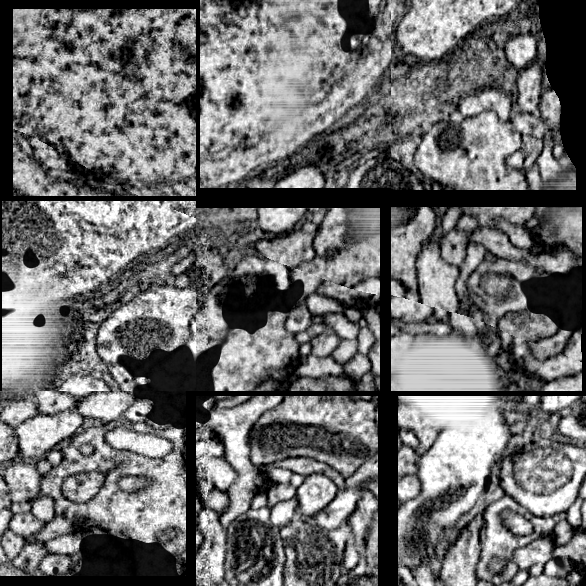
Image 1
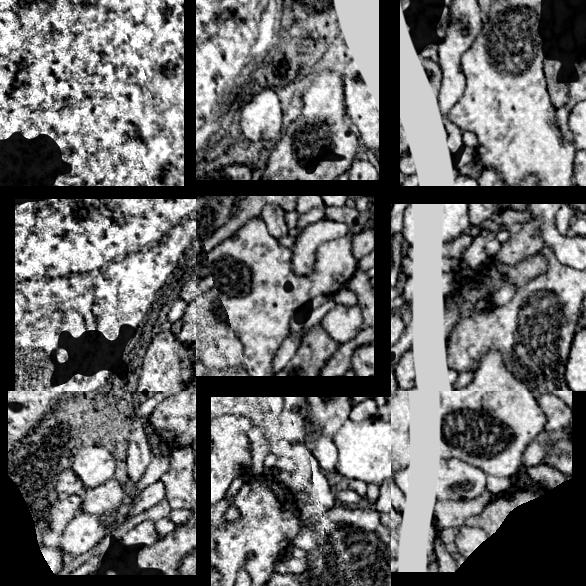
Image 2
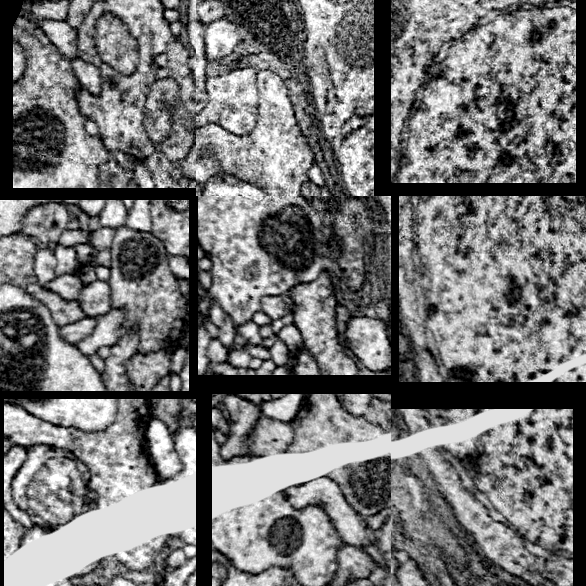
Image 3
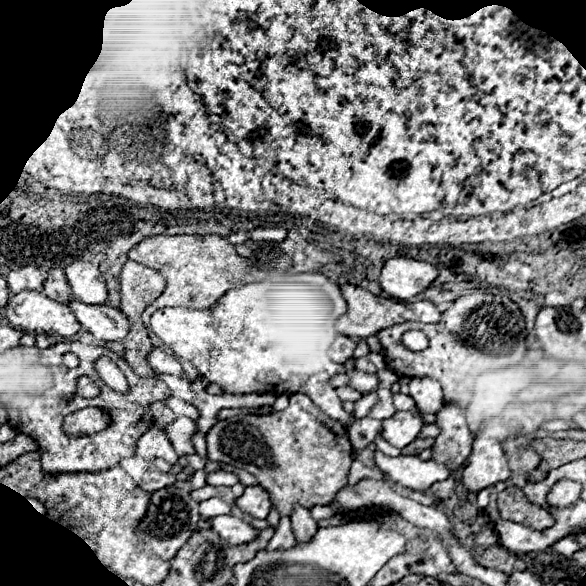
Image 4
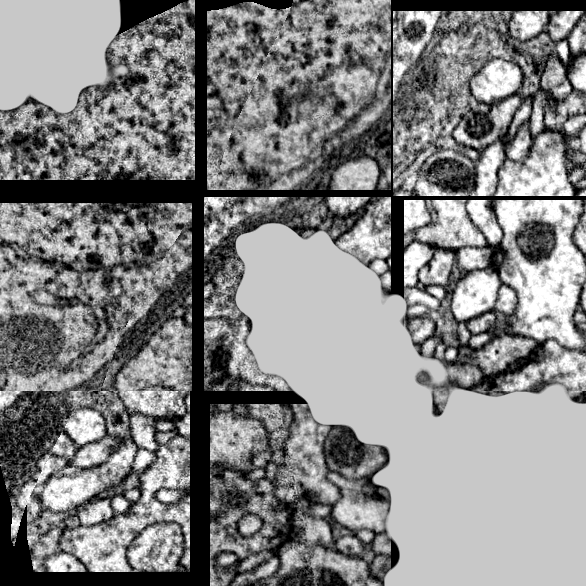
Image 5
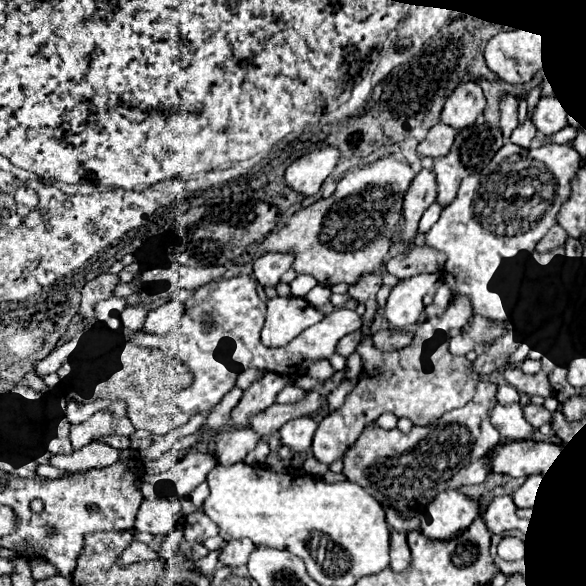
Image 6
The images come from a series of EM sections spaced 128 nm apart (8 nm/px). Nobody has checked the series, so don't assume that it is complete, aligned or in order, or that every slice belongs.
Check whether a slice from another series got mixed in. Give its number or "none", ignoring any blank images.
none

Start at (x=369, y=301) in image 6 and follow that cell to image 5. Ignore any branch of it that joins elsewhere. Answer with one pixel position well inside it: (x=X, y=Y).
(x=438, y=271)

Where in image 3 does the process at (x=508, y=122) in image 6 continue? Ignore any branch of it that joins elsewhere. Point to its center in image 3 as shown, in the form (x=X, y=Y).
(x=353, y=562)

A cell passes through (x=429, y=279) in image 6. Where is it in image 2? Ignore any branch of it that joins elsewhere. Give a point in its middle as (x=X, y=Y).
(x=450, y=219)

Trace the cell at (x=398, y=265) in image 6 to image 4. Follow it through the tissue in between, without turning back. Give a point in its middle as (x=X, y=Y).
(x=453, y=445)

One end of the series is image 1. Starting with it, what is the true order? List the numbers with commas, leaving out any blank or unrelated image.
1, 4, 3, 5, 2, 6

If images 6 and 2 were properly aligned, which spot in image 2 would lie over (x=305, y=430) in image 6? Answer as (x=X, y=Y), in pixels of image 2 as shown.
(x=369, y=340)

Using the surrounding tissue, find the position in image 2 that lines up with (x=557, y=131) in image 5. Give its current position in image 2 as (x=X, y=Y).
(x=516, y=18)

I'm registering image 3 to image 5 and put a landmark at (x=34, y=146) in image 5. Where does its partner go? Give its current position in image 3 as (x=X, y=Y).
(x=525, y=84)

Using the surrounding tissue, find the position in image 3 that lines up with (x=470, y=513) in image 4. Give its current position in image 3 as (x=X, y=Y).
(x=181, y=540)

